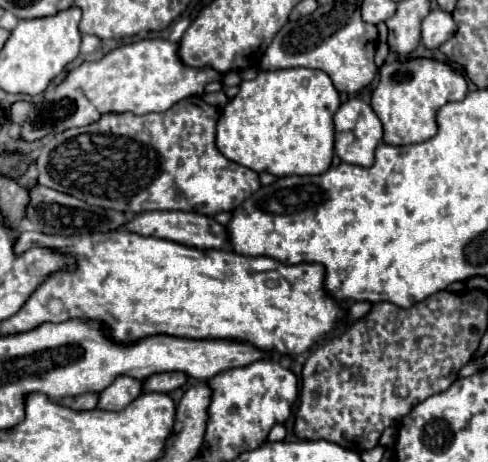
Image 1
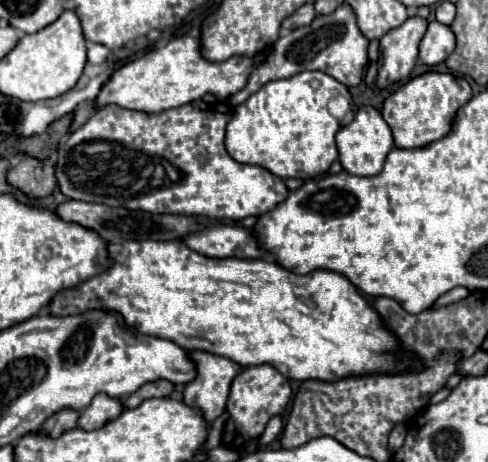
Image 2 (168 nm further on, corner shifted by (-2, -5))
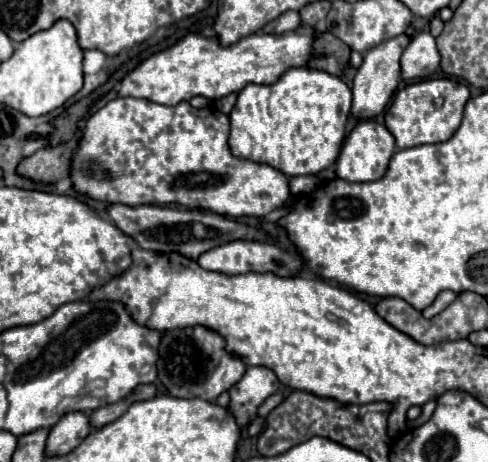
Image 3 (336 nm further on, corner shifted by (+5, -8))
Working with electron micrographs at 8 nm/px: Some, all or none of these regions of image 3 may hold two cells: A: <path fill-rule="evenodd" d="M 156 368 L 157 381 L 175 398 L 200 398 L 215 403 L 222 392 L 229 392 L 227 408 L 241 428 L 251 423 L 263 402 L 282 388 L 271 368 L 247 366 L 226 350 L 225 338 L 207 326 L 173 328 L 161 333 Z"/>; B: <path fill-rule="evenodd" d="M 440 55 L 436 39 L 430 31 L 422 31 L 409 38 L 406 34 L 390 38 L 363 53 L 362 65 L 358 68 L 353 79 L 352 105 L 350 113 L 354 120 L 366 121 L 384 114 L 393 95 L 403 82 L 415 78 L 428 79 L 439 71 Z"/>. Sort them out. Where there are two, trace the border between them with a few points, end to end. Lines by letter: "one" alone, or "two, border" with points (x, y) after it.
A: two, border (247, 366), (241, 377), (226, 390)
B: two, border (411, 38), (399, 58), (399, 76), (402, 82)

